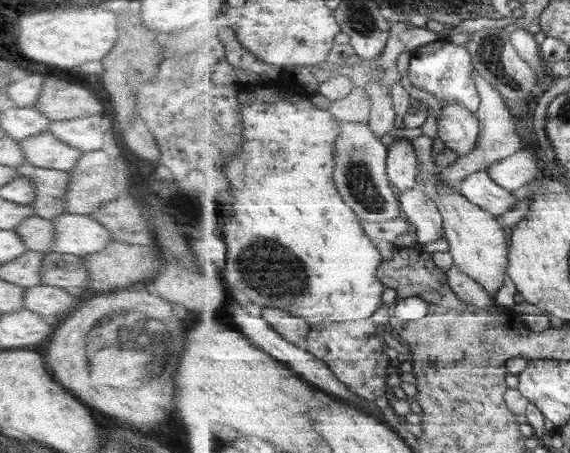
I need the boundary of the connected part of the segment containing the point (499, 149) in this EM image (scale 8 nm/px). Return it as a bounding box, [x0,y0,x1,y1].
[440,69,524,189]

